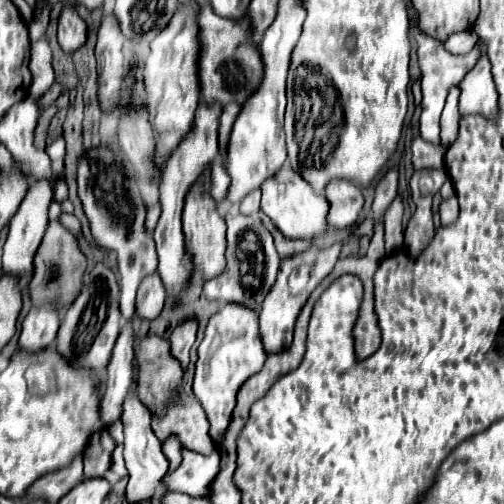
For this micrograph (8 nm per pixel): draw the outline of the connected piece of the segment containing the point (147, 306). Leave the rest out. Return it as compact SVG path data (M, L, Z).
M153 273L151 277L145 277L143 283L139 285L135 313L139 319L153 321L161 315L163 303L165 303L165 287L161 283L159 273Z

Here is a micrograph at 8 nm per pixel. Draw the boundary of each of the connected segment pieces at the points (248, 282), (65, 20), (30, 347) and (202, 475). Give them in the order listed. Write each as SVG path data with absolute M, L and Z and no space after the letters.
M227 213L227 267L217 277L203 285L209 301L241 303L249 309L261 309L263 297L271 291L279 269L279 255L273 245L271 233L263 227L261 219L245 217L241 213Z
M67 7L59 17L59 45L65 53L73 53L87 41L87 23L75 13L71 7Z
M45 305L45 307L35 307L29 311L21 325L21 335L17 341L17 347L27 353L37 353L55 341L59 329L59 313L55 305Z
M183 449L181 467L173 473L167 473L163 479L163 489L187 493L191 497L209 497L211 481L219 473L219 453L197 455Z

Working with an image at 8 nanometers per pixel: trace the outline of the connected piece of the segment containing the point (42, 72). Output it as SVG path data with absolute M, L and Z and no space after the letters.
M41 37L35 45L31 45L31 61L29 71L33 75L29 95L37 101L43 97L43 93L53 85L53 55L47 43L47 37Z

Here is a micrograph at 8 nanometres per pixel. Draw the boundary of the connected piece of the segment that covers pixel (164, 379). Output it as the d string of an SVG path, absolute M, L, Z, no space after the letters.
M149 335L139 341L135 359L139 367L137 393L141 401L153 413L163 413L167 399L171 399L183 377L179 361L171 357L169 343L157 335Z

